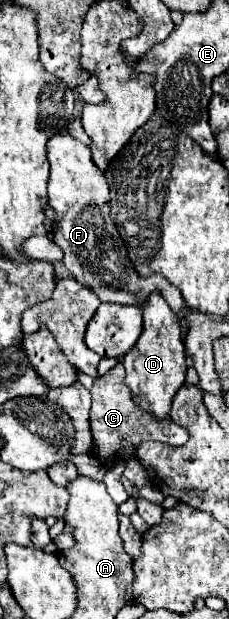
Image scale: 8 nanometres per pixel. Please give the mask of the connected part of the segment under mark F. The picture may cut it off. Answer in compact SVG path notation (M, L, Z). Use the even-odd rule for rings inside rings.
M57 132L57 136L49 138L47 160L51 164L51 178L47 186L49 206L55 210L53 242L63 250L63 264L71 276L91 288L101 302L139 304L153 290L159 290L173 312L185 316L187 308L181 292L177 292L175 286L171 286L163 276L155 274L139 278L133 270L117 226L109 214L109 184L101 170L97 170L91 162L91 150L83 142L75 140L69 132Z

